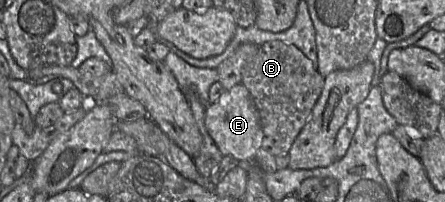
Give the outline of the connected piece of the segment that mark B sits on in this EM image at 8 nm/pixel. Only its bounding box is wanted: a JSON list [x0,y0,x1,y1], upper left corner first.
[241,40,324,157]

